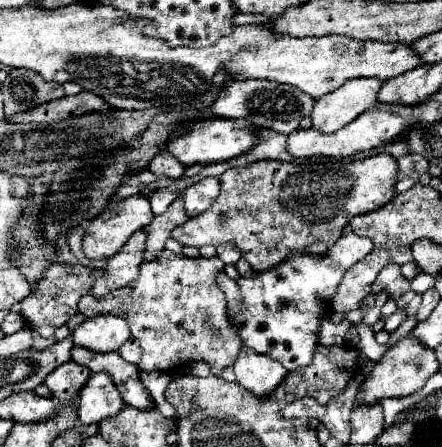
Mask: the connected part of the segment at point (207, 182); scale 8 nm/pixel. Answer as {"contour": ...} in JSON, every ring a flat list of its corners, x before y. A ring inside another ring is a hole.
{"contour":[[203,178,197,184,189,186,181,196,185,202,187,214,197,216,199,212,205,212,219,196,219,180,217,178]]}

